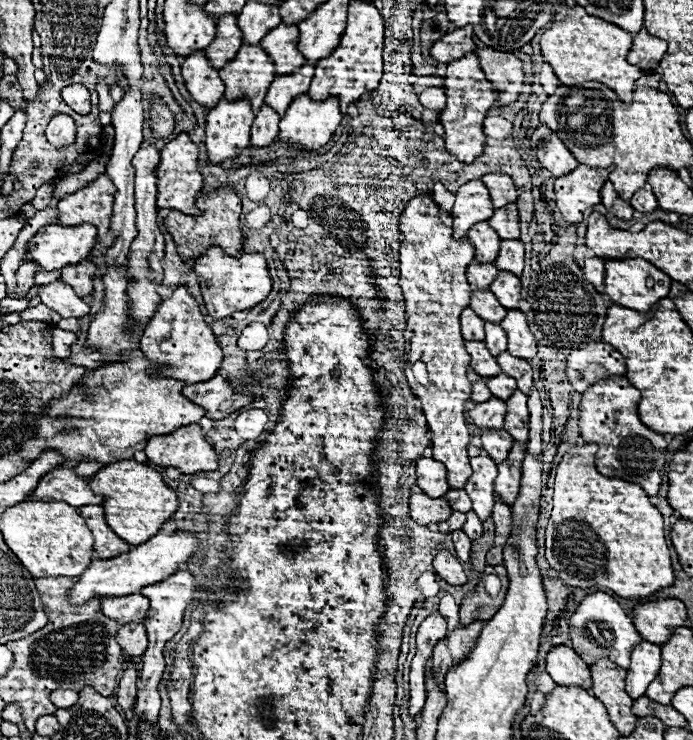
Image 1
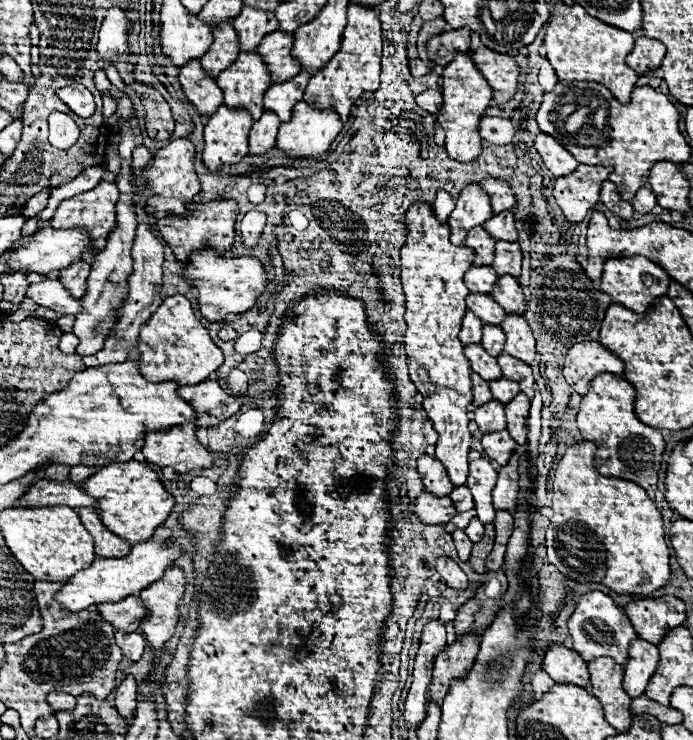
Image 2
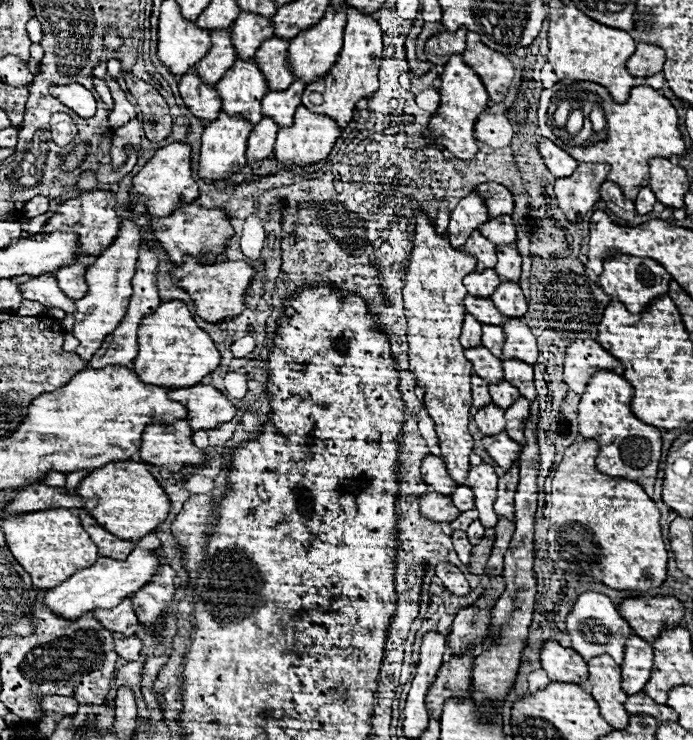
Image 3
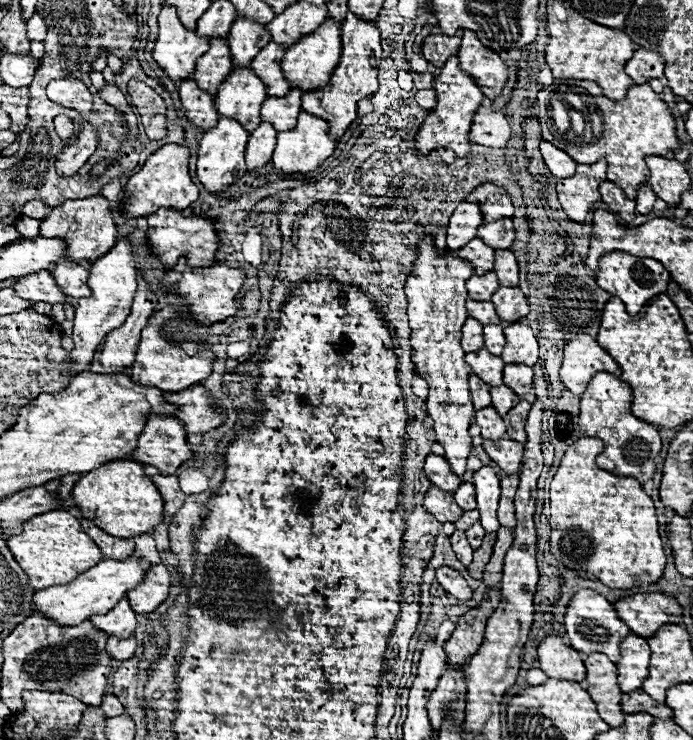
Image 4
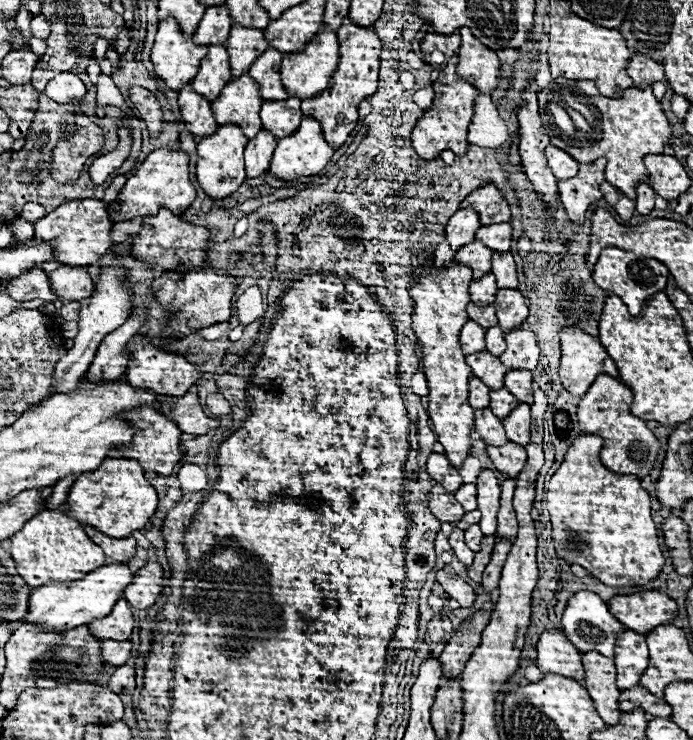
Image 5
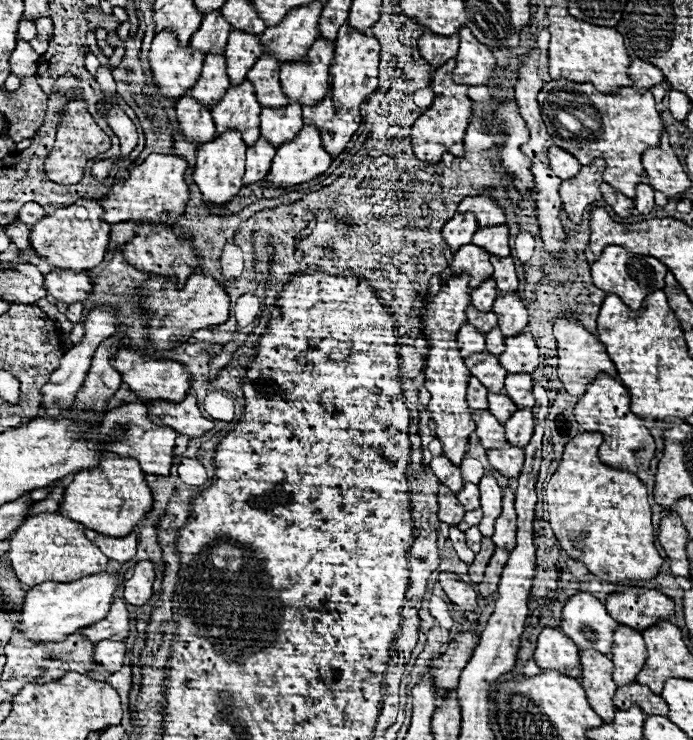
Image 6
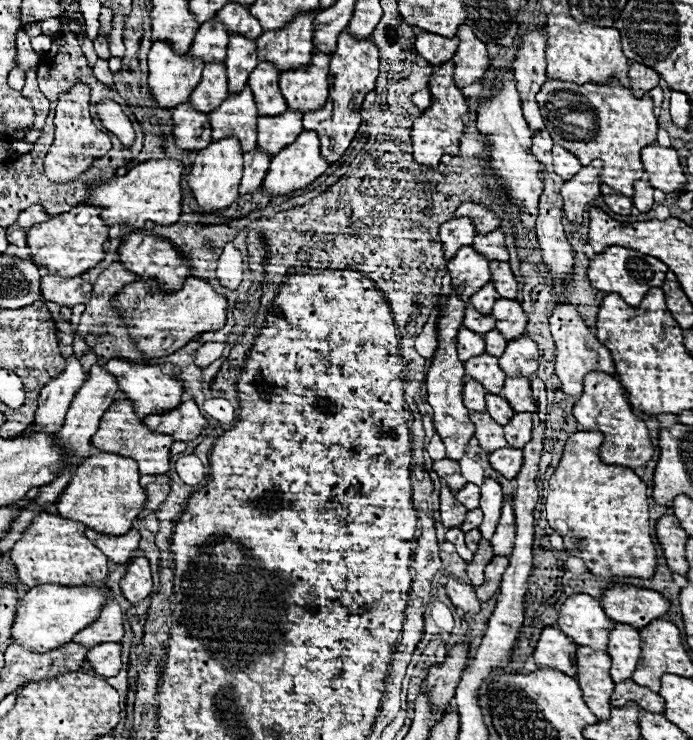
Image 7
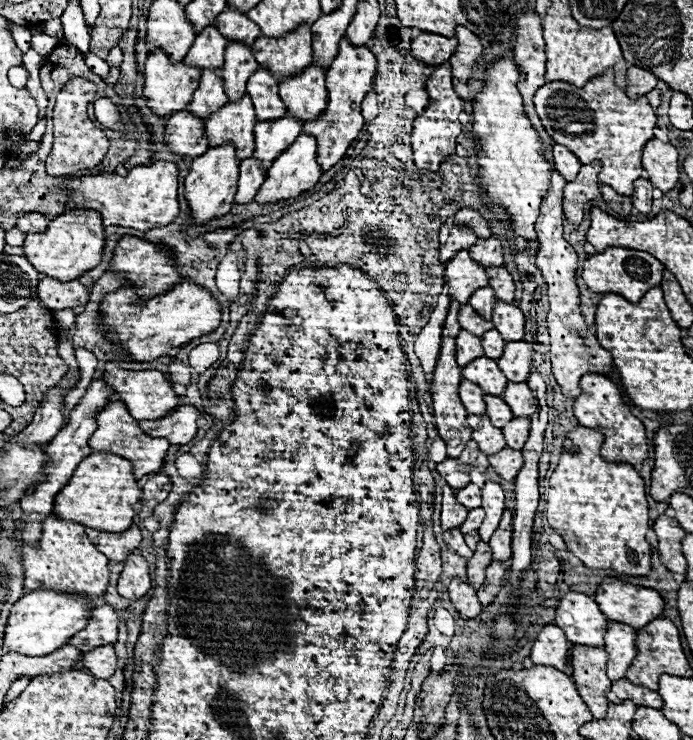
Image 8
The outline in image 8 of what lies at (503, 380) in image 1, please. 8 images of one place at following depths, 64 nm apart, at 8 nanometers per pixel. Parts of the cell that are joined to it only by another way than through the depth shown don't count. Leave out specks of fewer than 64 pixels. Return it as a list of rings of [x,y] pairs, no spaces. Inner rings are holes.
[[[484,394],[484,402],[486,402],[486,416],[490,416],[492,424],[496,424],[498,428],[502,428],[514,418],[508,404],[504,404],[504,400],[500,400],[498,396]]]

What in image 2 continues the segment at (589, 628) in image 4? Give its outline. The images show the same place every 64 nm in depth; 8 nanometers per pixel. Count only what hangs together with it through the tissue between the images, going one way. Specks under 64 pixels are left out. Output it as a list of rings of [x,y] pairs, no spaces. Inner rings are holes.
[[[588,592],[580,598],[574,614],[568,620],[568,628],[570,628],[570,636],[574,640],[574,650],[586,660],[594,660],[600,656],[610,656],[614,658],[618,664],[626,664],[628,658],[628,646],[632,640],[636,640],[636,632],[630,624],[630,620],[626,618],[626,614],[614,604],[614,600],[602,592]]]

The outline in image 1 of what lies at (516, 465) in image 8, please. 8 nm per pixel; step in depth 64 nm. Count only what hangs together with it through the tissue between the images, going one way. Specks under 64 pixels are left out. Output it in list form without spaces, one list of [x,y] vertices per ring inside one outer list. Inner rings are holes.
[[[484,430],[482,432],[482,448],[492,456],[496,464],[504,462],[508,458],[508,448],[512,448],[514,438],[506,430]]]

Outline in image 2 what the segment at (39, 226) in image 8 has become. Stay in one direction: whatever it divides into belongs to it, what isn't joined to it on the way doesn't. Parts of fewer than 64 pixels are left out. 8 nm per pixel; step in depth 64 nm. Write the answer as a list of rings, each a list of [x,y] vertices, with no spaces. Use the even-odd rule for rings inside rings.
[[[38,192],[36,196],[32,196],[30,200],[28,200],[28,204],[24,206],[24,210],[22,210],[22,214],[26,216],[26,218],[32,218],[32,216],[36,216],[38,212],[42,212],[44,208],[46,208],[46,204],[48,204],[48,192]]]

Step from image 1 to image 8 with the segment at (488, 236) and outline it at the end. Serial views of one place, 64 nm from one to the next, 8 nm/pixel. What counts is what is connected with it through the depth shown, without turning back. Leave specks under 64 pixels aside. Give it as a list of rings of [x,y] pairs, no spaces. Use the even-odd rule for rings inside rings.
[[[460,250],[446,264],[444,282],[450,288],[448,290],[450,300],[468,304],[468,296],[472,296],[476,288],[484,288],[484,284],[488,284],[488,276],[486,270],[468,256],[468,250]]]

